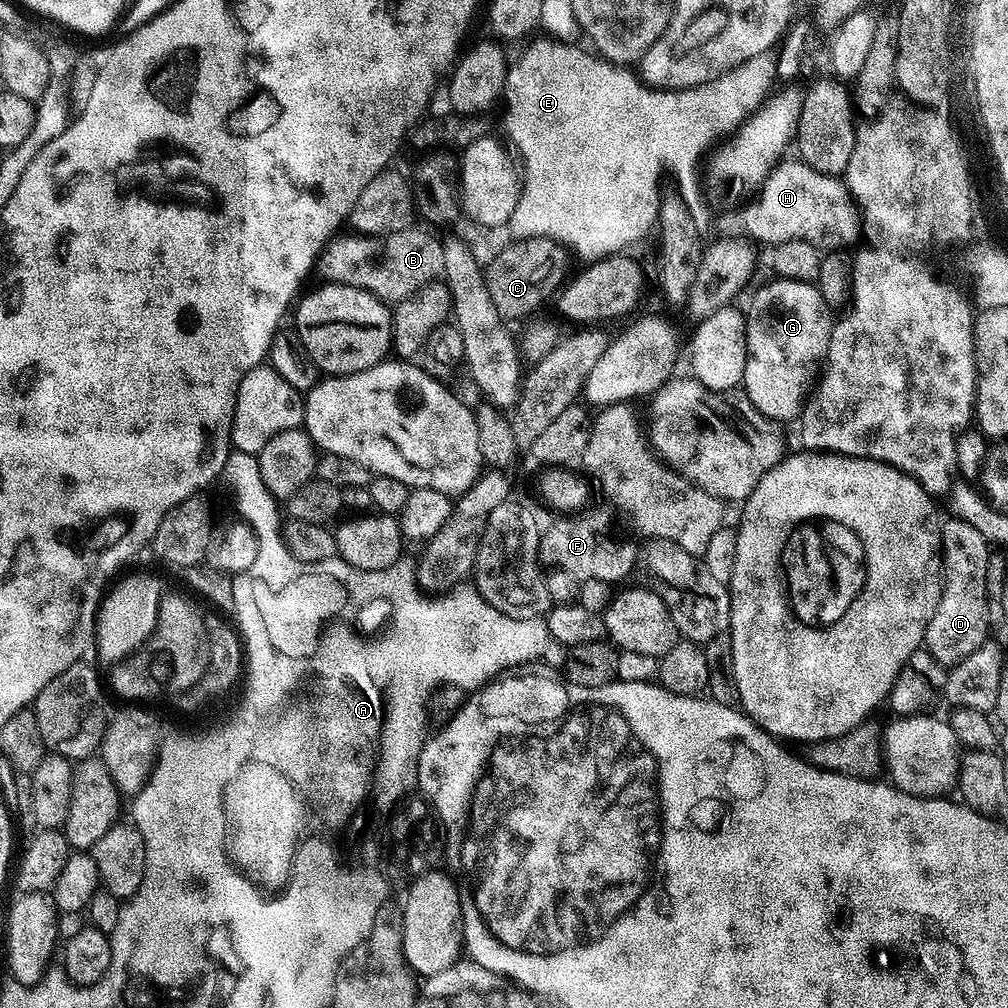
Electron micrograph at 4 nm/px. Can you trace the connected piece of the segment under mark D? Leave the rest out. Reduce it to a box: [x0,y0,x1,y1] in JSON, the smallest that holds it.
[923,519,990,666]

